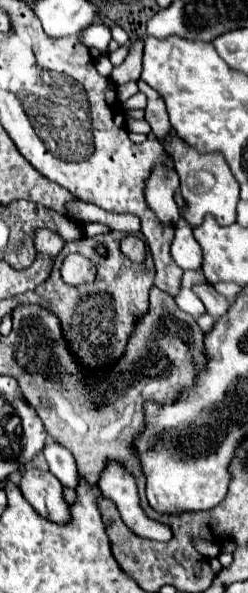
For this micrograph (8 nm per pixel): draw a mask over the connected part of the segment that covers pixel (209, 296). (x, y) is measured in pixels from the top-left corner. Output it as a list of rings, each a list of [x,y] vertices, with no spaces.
[[[196,285],[194,287],[194,291],[196,291],[196,295],[202,299],[202,303],[206,305],[206,311],[214,317],[214,319],[220,319],[222,315],[226,315],[228,313],[228,309],[230,309],[230,301],[226,299],[226,297],[222,297],[218,291],[214,291],[214,287],[212,285]]]

